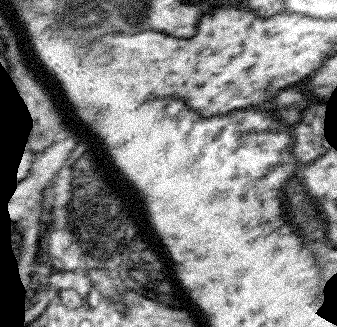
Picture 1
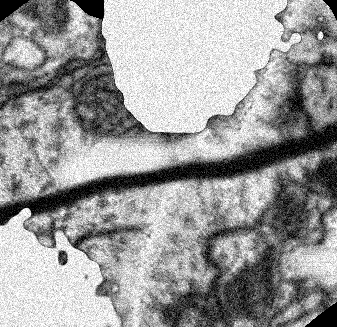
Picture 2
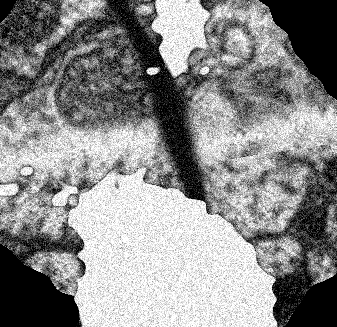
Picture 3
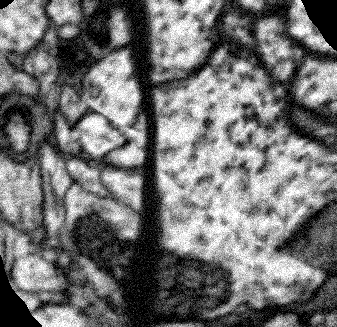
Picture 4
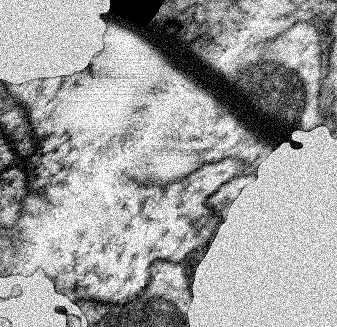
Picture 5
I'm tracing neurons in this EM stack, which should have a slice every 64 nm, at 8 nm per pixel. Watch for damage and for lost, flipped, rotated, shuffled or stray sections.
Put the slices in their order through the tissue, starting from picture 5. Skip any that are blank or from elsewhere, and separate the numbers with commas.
5, 1, 4, 2, 3

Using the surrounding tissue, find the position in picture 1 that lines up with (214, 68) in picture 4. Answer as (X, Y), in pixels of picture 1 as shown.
(231, 124)

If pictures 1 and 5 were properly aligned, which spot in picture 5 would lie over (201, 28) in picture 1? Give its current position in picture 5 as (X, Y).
(145, 273)

